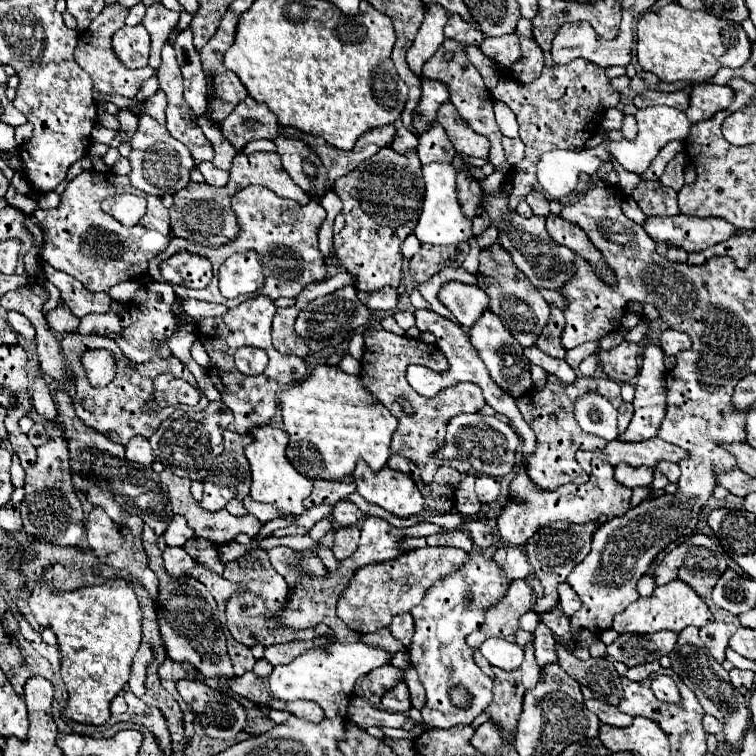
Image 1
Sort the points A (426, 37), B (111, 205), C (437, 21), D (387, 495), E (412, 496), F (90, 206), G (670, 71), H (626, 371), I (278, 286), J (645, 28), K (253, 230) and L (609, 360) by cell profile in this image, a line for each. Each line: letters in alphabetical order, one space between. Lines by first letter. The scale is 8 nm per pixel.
A C
B
D E
F
G J
H L
I K

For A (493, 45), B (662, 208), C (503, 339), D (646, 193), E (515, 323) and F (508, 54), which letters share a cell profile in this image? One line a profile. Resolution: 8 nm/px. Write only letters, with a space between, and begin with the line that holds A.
A F
B D
C
E

